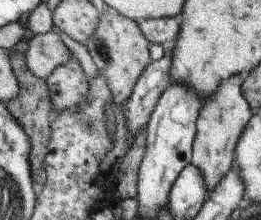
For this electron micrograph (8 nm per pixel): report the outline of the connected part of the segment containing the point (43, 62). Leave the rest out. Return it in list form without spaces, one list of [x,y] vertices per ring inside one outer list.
[[[53,30],[35,35],[25,54],[32,72],[46,80],[59,66],[67,65],[73,60],[71,51],[63,43],[61,35]]]

